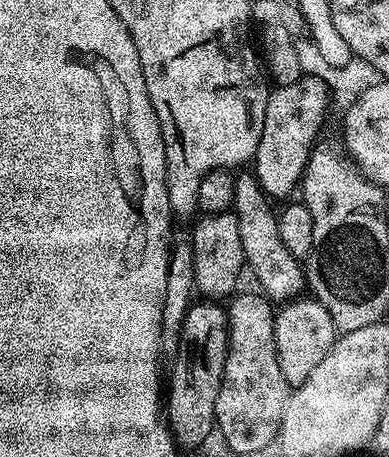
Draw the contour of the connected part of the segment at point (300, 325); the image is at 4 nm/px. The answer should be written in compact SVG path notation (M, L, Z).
M302 295L291 299L274 314L274 338L276 339L276 355L280 359L280 372L292 387L297 387L312 375L312 371L328 355L336 340L336 330L332 323L332 315L324 306L309 296Z

